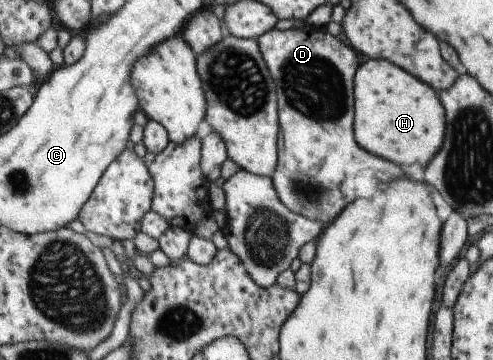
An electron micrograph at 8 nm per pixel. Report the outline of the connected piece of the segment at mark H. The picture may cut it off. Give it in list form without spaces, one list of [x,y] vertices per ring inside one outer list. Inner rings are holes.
[[[369,59],[358,66],[353,79],[353,136],[360,148],[380,158],[392,160],[398,166],[426,166],[442,144],[444,124],[444,110],[430,86],[426,86],[424,82],[416,80],[414,76],[385,59]]]

